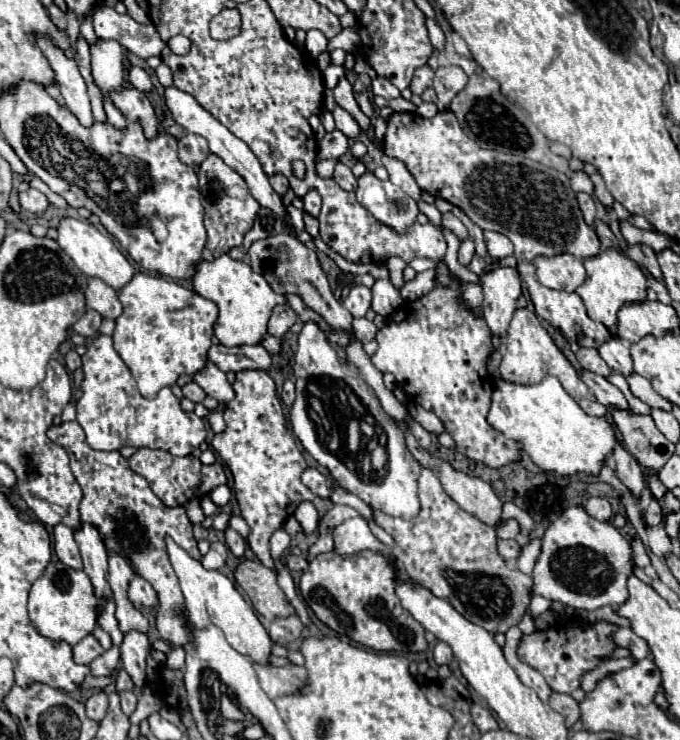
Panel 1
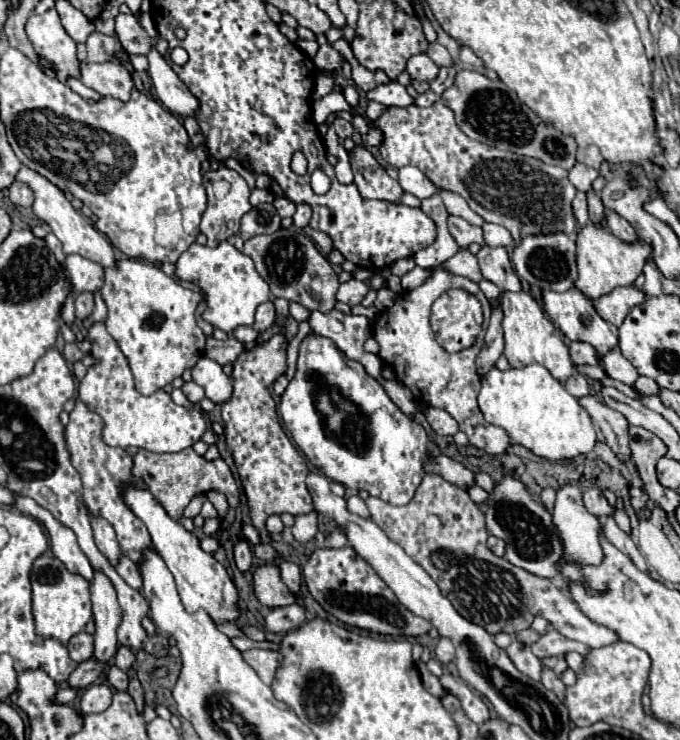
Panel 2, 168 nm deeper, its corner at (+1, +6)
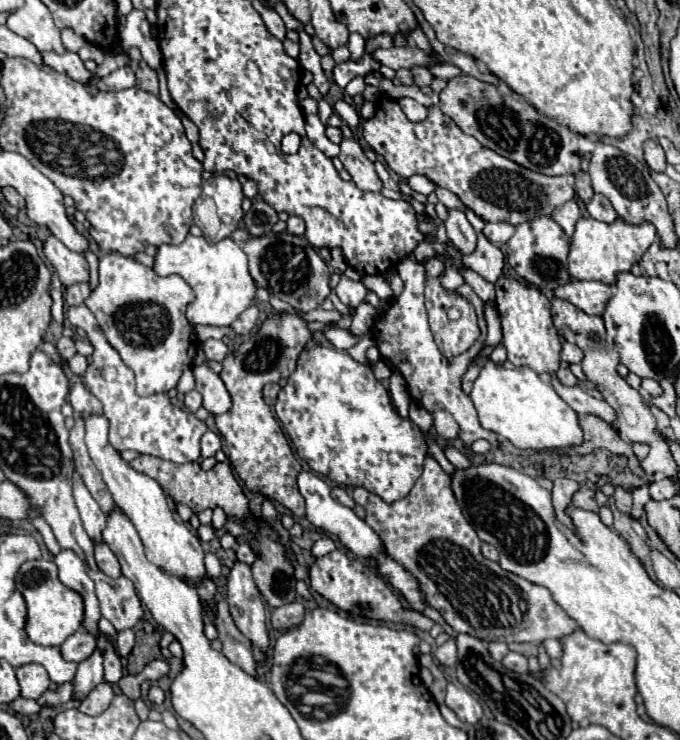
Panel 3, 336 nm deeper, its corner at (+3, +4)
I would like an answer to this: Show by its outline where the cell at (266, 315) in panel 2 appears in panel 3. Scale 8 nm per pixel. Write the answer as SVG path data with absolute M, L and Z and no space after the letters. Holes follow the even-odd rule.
M252 305L252 307L248 307L230 327L238 333L238 335L246 335L246 333L250 333L254 327L256 327L256 321L258 321L258 315L260 315L260 311L258 311L258 307L256 305Z

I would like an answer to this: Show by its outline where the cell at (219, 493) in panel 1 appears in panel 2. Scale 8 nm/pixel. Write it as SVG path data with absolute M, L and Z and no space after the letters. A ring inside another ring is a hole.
M210 491L210 493L206 493L206 497L216 505L216 509L220 511L220 515L218 515L218 519L222 521L224 517L226 517L226 513L228 513L228 503L226 503L226 497L222 495L222 493L218 493L218 491Z

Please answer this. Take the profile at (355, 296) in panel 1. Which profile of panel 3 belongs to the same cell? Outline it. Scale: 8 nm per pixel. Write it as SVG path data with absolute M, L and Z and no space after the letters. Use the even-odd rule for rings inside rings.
M342 275L340 283L336 285L334 291L336 291L338 299L340 299L344 305L348 305L350 309L358 307L358 305L364 301L364 297L366 297L366 287L364 287L360 281L348 279L346 275Z

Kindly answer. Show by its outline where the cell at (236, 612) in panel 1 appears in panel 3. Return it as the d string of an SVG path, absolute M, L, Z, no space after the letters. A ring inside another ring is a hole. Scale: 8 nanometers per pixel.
M104 415L86 419L86 445L90 451L90 459L102 473L102 479L110 489L116 505L124 511L124 515L128 515L128 519L136 527L144 543L146 557L156 563L156 567L182 581L200 583L204 577L208 577L200 539L184 523L174 521L172 511L166 505L166 495L162 487L152 477L134 471L126 461L122 461L120 453L108 445L108 419Z

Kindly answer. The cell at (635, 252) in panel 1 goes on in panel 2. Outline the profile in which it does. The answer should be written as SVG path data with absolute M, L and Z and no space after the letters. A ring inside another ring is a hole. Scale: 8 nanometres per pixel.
M612 209L604 211L604 225L622 241L638 241L638 235L634 233L634 227L626 219L618 217L618 213L614 213Z

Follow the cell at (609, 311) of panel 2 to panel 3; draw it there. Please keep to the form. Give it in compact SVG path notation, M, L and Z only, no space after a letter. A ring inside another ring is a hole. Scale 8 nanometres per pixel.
M570 281L564 287L558 287L556 297L566 299L568 303L582 309L586 315L604 315L608 299L612 299L612 287L600 281Z

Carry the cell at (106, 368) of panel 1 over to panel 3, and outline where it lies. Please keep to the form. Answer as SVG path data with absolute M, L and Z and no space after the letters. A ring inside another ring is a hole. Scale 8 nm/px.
M86 305L70 307L66 311L66 319L86 331L94 353L92 363L84 373L84 385L92 395L96 395L104 407L104 417L110 421L108 441L116 451L134 449L138 453L154 455L160 459L168 459L174 463L188 463L198 461L200 457L200 437L206 433L206 423L196 419L194 413L184 411L168 401L164 393L152 397L140 397L134 389L134 373L124 365L118 351L108 343L100 325L96 323L94 313Z

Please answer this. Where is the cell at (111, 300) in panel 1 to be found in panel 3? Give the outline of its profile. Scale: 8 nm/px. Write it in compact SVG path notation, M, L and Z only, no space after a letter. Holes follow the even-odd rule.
M52 235L44 241L44 257L58 271L58 277L64 287L70 287L72 283L88 283L90 281L88 263L86 263L84 255L70 251Z

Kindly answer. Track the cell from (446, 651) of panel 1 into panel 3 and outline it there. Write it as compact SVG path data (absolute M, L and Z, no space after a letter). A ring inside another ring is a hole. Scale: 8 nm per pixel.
M448 639L444 645L440 645L434 655L436 655L436 659L438 659L442 665L454 667L454 665L456 665L456 643L454 643L454 639Z

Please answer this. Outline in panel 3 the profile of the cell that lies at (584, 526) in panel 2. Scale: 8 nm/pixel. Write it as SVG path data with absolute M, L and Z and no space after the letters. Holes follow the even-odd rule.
M556 479L554 481L554 489L552 489L552 503L556 509L556 517L560 523L564 523L566 527L574 529L574 523L570 519L570 515L566 513L568 507L572 507L572 495L578 491L578 483L572 479Z

